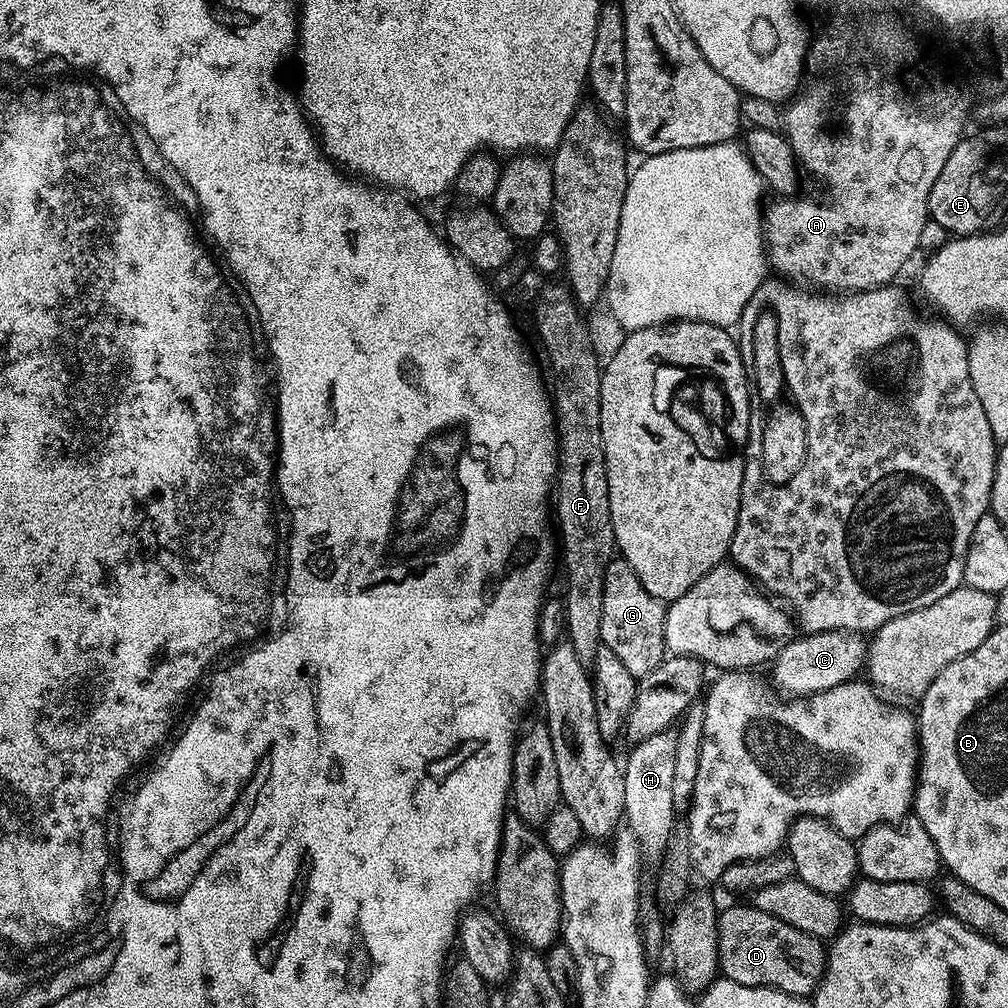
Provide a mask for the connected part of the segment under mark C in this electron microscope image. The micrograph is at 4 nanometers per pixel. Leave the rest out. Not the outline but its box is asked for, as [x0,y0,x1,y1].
[771,630,868,698]

